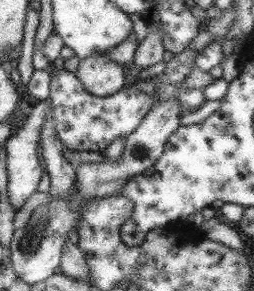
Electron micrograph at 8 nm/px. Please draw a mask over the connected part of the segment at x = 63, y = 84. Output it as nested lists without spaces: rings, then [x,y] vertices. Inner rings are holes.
[[[54,63],[44,68],[50,74],[49,105],[52,114],[52,128],[60,143],[66,149],[72,151],[98,151],[102,153],[114,139],[128,137],[147,112],[152,108],[155,101],[145,93],[142,93],[137,85],[132,83],[122,86],[120,91],[106,97],[90,95],[78,81],[74,73],[62,70],[54,70]]]

